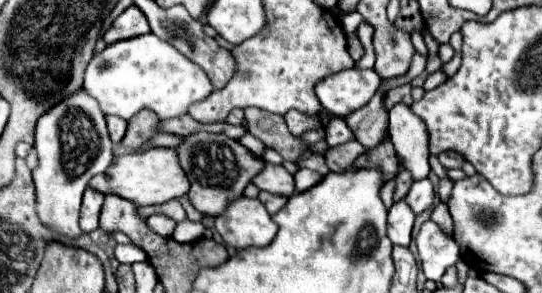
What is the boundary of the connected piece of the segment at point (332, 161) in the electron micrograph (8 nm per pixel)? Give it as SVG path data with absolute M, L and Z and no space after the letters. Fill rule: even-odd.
M353 140L353 142L345 142L343 146L335 146L335 148L329 148L325 152L325 162L329 166L329 170L333 172L341 172L341 170L349 170L353 166L353 162L357 160L359 154L363 154L363 146Z

